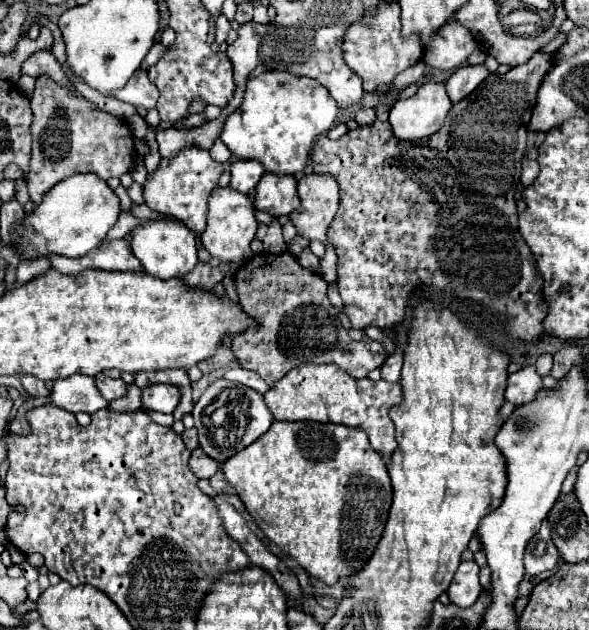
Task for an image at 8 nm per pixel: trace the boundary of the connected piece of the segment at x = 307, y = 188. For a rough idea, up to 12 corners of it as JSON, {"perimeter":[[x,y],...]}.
{"perimeter":[[330,174],[298,180],[300,208],[290,214],[306,240],[326,240],[338,210]]}

